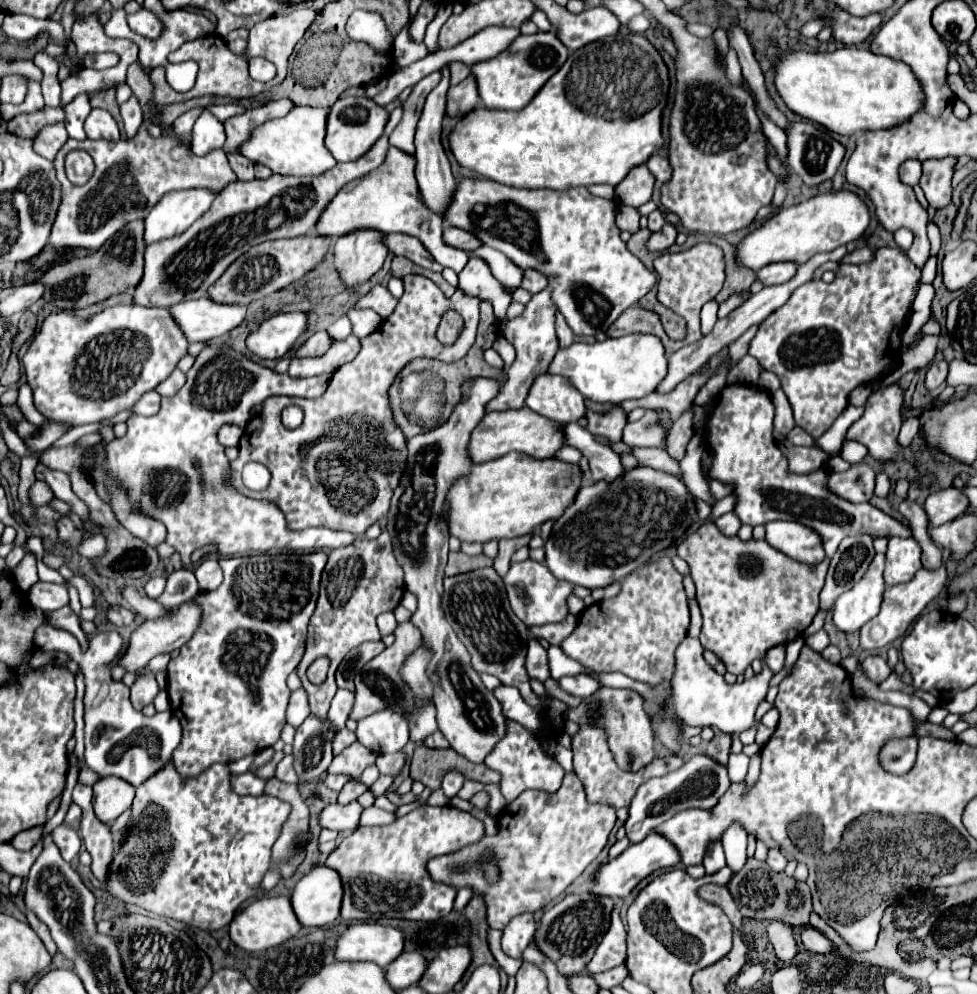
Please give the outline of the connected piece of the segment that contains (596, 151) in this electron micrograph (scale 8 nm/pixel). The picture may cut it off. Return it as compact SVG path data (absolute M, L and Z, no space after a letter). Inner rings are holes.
M622 31L620 35L612 35L594 43L588 43L576 51L570 53L568 61L556 71L556 75L552 75L546 85L540 89L540 93L536 93L536 97L520 111L502 111L502 109L488 109L488 107L474 107L470 113L466 113L460 123L456 123L456 127L450 131L450 149L456 157L456 161L470 169L476 171L478 175L492 179L496 183L502 185L510 185L510 187L526 187L526 189L536 189L536 187L548 187L548 189L570 189L570 187L588 187L588 185L596 185L596 183L608 183L608 185L618 185L630 167L642 165L652 153L656 153L658 149L662 149L664 139L662 139L662 131L660 131L660 115L662 109L666 105L668 99L668 69L658 53L658 49L644 37L638 33L630 33L630 31Z

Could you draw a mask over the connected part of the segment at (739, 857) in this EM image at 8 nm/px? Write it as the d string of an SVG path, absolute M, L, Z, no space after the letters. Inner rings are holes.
M738 823L730 825L726 829L726 833L722 835L722 845L724 845L728 867L734 873L740 871L746 863L746 831L744 831L744 827Z

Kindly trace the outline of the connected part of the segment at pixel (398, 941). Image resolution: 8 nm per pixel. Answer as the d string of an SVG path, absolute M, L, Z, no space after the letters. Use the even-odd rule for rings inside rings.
M354 923L338 937L334 959L336 961L372 961L388 967L404 951L404 935L394 927Z

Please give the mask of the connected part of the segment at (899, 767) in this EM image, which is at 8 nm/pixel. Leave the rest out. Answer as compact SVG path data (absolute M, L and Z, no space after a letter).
M916 737L886 741L878 753L880 767L894 775L906 773L908 769L912 769L916 761L916 747L918 747Z

